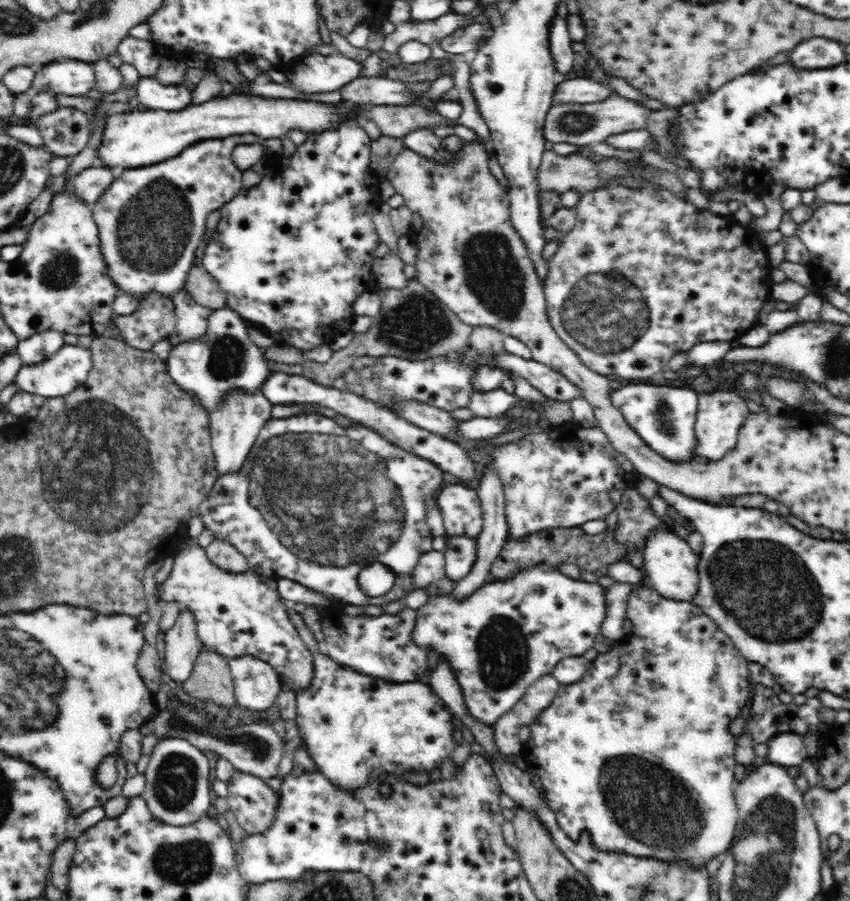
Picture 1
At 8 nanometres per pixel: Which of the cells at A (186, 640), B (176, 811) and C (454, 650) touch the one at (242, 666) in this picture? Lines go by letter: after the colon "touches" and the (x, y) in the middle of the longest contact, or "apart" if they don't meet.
A: apart
B: apart
C: apart

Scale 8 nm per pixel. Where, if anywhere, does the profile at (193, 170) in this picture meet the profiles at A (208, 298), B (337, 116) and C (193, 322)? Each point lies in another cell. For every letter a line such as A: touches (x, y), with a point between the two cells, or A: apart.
A: touches (187, 273)
B: touches (187, 147)
C: touches (177, 291)

